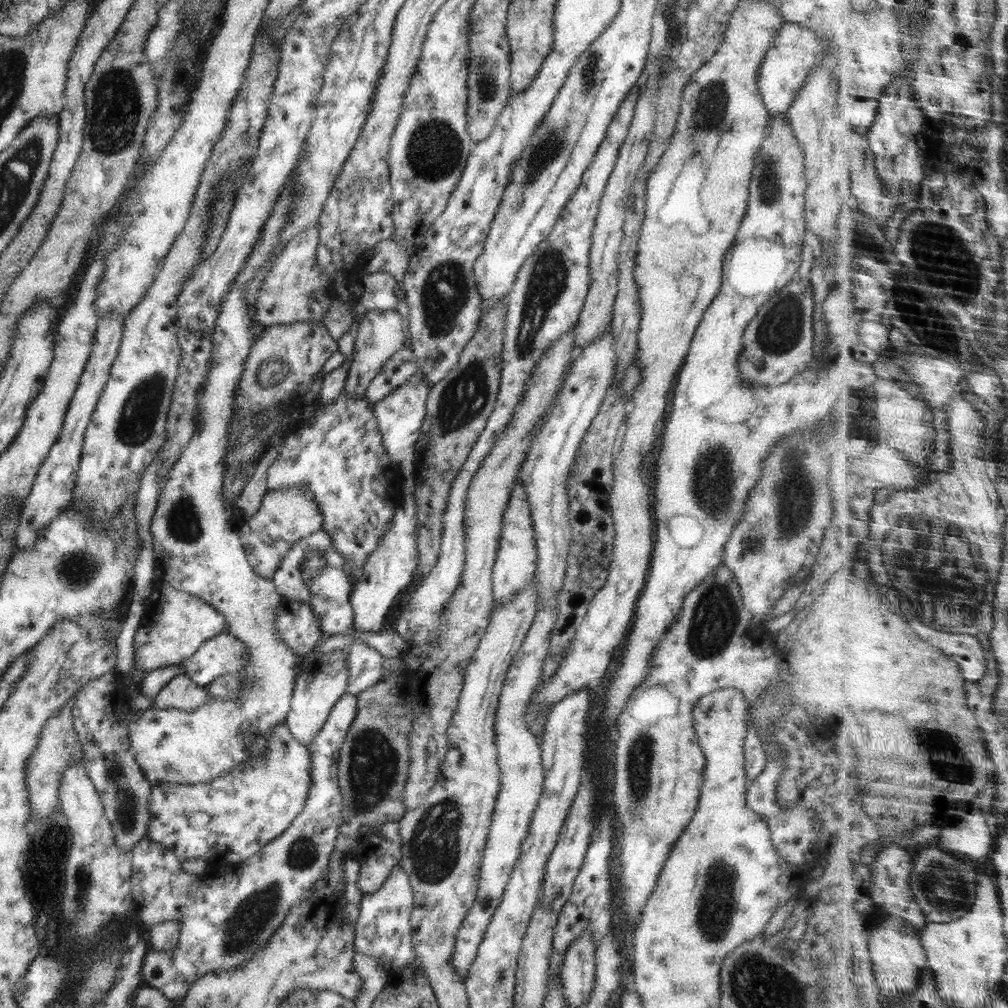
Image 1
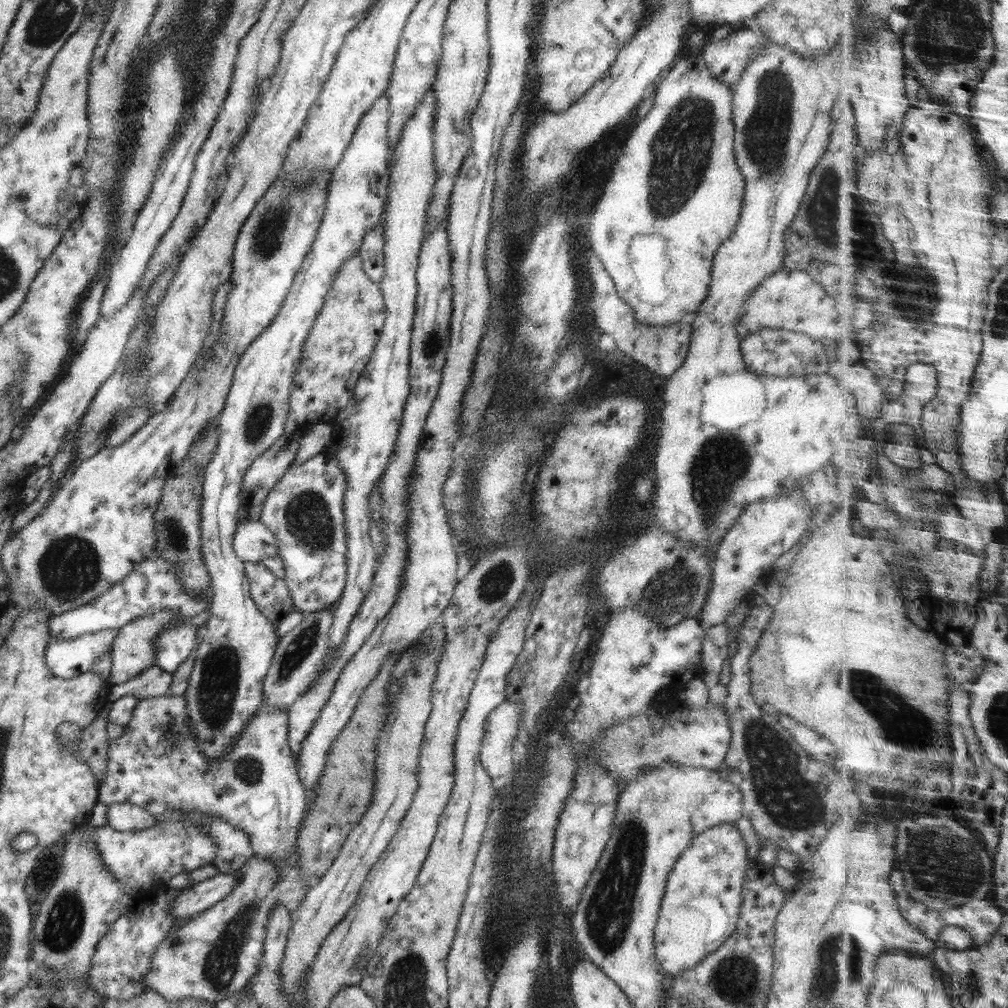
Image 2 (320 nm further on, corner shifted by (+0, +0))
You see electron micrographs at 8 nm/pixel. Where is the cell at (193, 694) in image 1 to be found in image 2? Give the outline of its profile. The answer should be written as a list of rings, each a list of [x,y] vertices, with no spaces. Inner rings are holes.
[[[159,666],[144,669],[138,676],[122,684],[109,687],[110,703],[122,696],[135,696],[138,699],[168,695],[173,673],[162,670]]]

